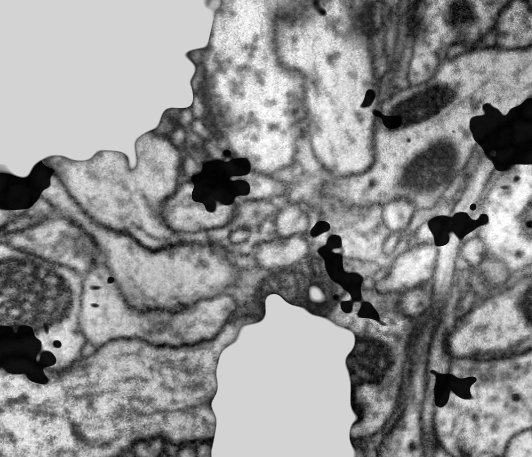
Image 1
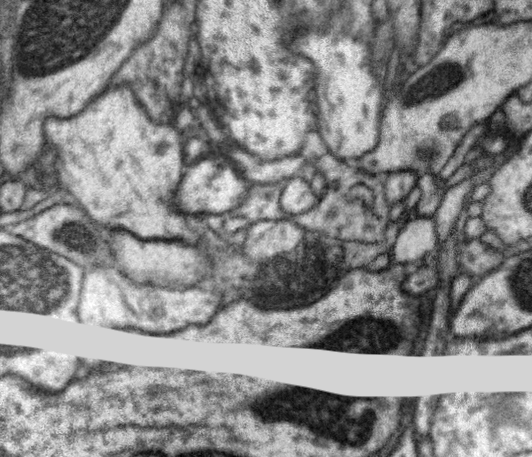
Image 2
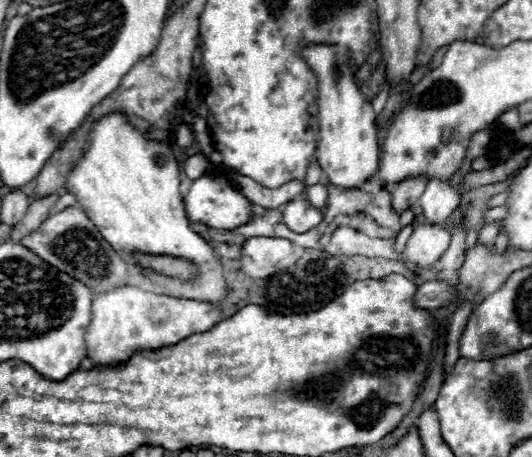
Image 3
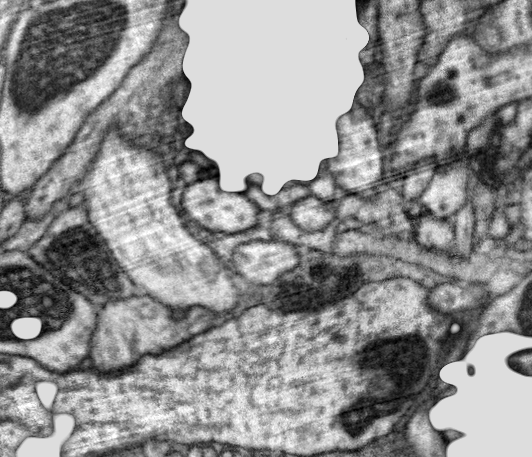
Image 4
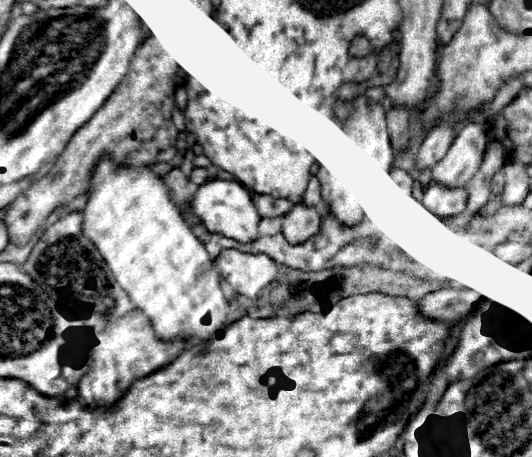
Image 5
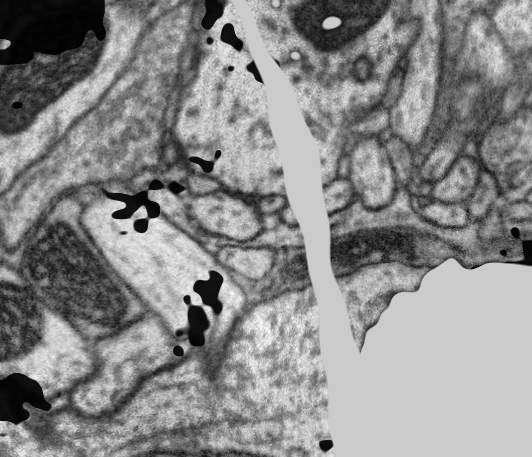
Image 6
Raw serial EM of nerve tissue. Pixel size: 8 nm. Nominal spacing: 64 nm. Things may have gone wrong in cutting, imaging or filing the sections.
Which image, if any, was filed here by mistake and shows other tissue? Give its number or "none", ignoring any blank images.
none

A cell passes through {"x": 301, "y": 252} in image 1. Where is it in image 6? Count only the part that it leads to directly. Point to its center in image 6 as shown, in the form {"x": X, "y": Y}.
{"x": 255, "y": 263}

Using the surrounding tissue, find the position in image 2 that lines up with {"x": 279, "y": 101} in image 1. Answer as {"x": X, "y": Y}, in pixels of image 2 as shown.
{"x": 283, "y": 88}

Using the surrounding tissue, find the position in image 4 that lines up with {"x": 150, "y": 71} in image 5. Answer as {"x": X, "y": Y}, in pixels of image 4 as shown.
{"x": 162, "y": 60}

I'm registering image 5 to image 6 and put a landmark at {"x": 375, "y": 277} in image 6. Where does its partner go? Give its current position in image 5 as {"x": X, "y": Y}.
{"x": 351, "y": 311}

